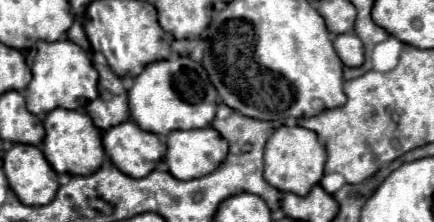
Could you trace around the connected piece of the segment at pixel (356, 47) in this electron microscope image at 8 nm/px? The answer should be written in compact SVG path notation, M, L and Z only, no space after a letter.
M354 32L336 36L334 38L334 48L336 48L336 54L340 56L344 66L362 66L364 46L362 46L360 38L356 38Z

